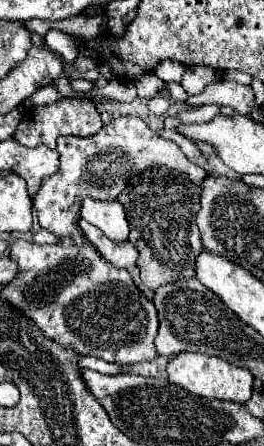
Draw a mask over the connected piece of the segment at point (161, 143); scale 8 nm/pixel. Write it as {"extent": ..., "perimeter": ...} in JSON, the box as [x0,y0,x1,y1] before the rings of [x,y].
{"extent":[33,116,205,244],"perimeter":[[[119,116],[89,138],[59,136],[57,152],[61,154],[59,172],[41,184],[33,204],[37,208],[41,228],[53,232],[57,238],[67,236],[75,244],[87,244],[85,232],[79,226],[81,200],[117,200],[133,176],[153,166],[181,172],[197,184],[205,178],[205,170],[191,164],[173,140],[159,138],[139,116]]]}

